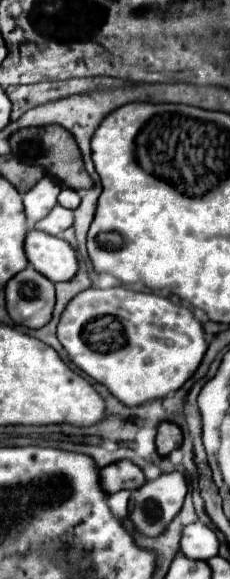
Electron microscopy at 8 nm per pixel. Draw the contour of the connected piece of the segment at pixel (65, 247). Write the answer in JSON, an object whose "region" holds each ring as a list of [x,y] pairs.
{"region":[[[36,229],[26,235],[26,257],[52,283],[70,281],[78,273],[78,257],[70,243]]]}

